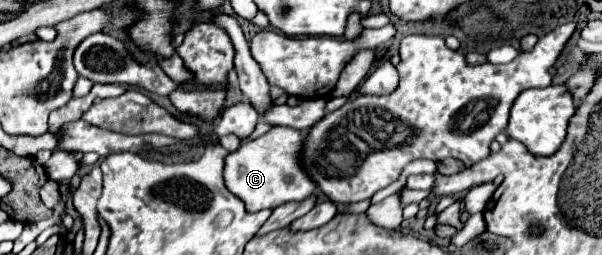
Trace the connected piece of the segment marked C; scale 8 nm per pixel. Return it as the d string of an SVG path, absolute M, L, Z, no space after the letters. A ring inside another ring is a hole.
M273 127L267 135L241 145L225 157L225 183L231 193L245 201L247 211L275 209L289 201L303 201L317 185L303 169L305 133L291 127Z

